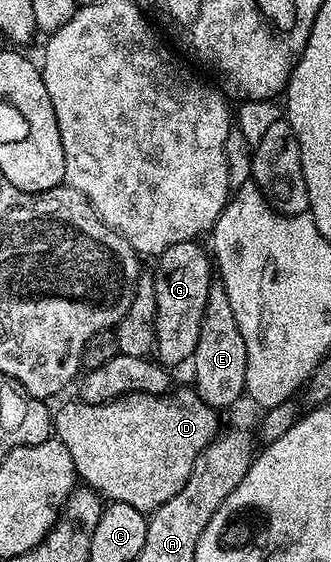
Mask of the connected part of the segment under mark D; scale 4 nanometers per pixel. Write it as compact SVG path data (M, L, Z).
M174 389L163 394L127 394L94 406L74 400L55 410L52 415L55 437L67 444L67 452L71 452L78 479L89 489L96 490L102 499L131 504L131 508L146 516L167 504L167 500L171 500L171 496L175 496L175 492L187 484L187 476L191 476L191 468L199 452L213 443L219 433L218 411L208 406L198 396L196 389L188 389Z

